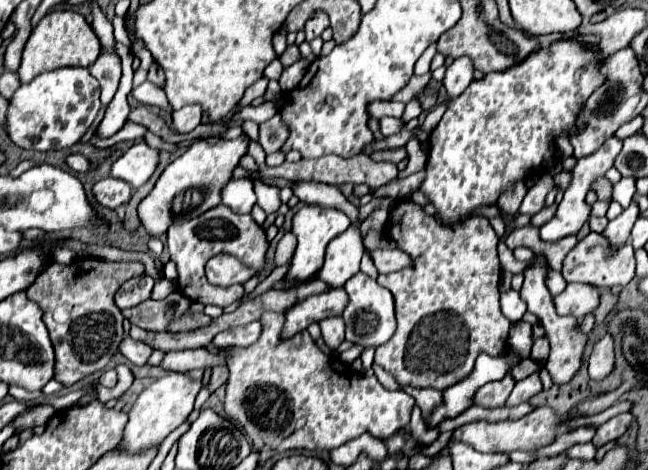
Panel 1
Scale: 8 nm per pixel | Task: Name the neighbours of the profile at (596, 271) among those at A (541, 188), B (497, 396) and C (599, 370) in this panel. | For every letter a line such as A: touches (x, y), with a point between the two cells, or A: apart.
A: apart
B: apart
C: apart

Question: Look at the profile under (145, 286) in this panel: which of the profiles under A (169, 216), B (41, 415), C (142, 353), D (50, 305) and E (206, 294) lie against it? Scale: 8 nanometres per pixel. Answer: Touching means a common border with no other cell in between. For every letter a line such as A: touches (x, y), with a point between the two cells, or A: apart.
A: apart
B: apart
C: apart
D: touches (119, 288)
E: apart

